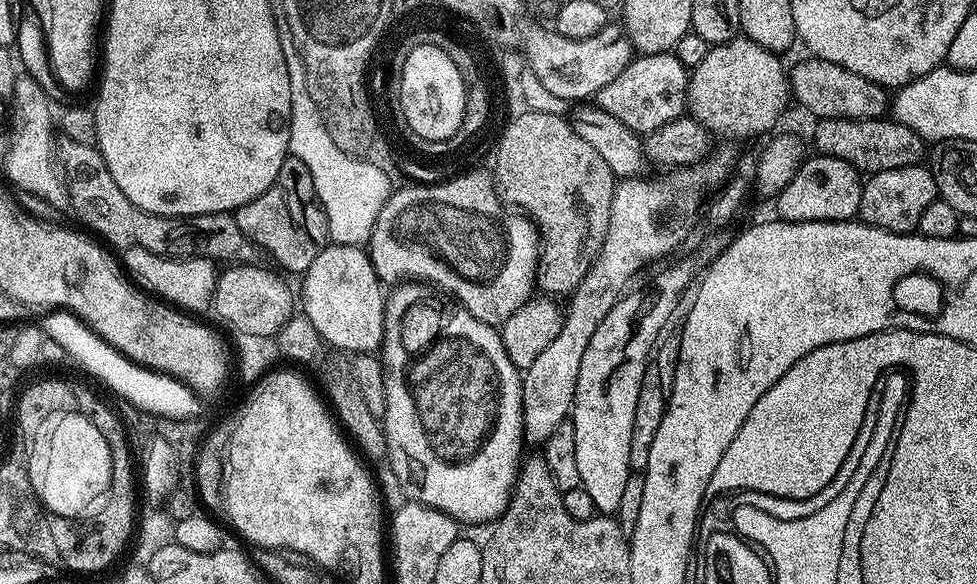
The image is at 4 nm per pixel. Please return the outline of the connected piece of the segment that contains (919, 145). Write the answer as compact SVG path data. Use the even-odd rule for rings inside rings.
M894 118L882 120L833 120L817 119L816 149L821 156L842 158L842 162L850 162L862 174L881 172L882 170L898 170L902 166L924 164L926 160L926 141L910 126L902 126Z

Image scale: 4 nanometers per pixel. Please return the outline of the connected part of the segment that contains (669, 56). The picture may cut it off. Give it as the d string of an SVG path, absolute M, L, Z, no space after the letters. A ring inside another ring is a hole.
M660 52L657 55L639 55L628 64L626 70L622 72L609 86L606 86L596 95L597 107L617 120L637 134L651 134L661 130L667 124L681 119L688 108L688 70L675 53Z

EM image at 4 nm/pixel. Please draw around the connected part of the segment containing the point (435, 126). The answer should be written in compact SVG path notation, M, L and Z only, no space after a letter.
M422 45L407 55L401 76L402 113L417 138L437 142L455 135L462 126L466 100L462 74L458 74L458 66L450 62L450 54L438 46Z

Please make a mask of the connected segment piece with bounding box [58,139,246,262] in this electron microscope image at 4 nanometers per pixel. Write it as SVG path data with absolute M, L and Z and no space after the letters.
M61 139L58 144L58 160L63 168L67 193L69 190L72 194L73 210L80 215L81 222L85 224L83 227L93 228L88 230L95 233L105 245L116 250L142 246L142 250L150 250L150 254L166 256L170 260L189 260L191 256L197 256L213 262L232 262L243 257L240 255L244 252L246 241L242 230L238 230L238 222L233 213L215 212L197 216L150 214L134 206L134 202L130 202L130 198L118 190L118 182L110 178L110 170L106 170L106 162L99 148Z

